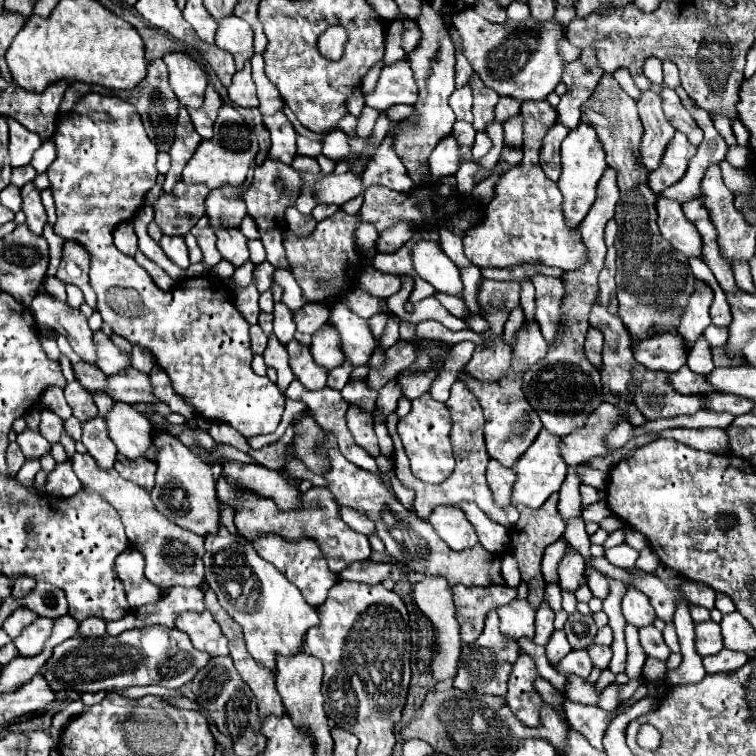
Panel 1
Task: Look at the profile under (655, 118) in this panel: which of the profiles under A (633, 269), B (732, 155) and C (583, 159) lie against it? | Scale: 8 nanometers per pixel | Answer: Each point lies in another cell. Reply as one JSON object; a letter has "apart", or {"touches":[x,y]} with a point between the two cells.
{"A":{"touches":[641,138]},"B":"apart","C":"apart"}

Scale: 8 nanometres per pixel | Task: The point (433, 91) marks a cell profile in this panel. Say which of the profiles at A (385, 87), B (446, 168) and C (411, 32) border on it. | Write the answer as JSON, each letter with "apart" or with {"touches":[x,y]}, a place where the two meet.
{"A":{"touches":[414,79]},"B":{"touches":[430,155]},"C":{"touches":[419,38]}}

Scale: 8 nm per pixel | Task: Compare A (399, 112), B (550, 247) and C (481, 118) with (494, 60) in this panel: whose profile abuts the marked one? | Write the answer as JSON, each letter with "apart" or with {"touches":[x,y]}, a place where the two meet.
{"A":"apart","B":{"touches":[534,100]},"C":{"touches":[486,85]}}

